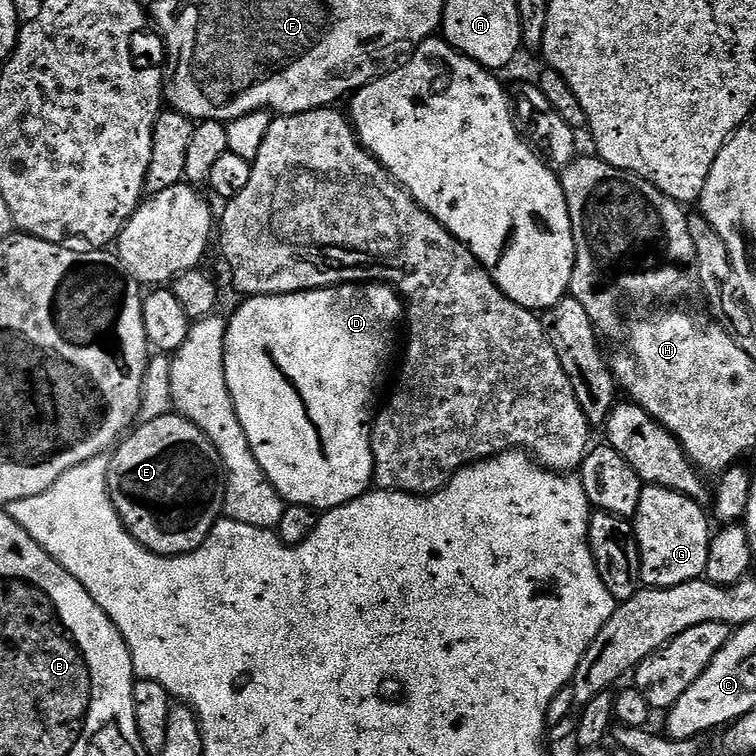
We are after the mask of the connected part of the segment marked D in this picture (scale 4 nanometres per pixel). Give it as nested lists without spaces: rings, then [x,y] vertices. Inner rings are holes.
[[[357,282],[355,284],[337,284],[331,288],[315,288],[309,292],[291,292],[281,296],[249,296],[245,304],[228,320],[228,333],[224,347],[226,362],[226,382],[234,398],[234,410],[238,410],[238,422],[250,438],[250,450],[258,458],[258,466],[270,478],[276,491],[288,504],[301,504],[317,510],[337,508],[354,498],[364,495],[373,487],[372,474],[372,421],[374,407],[372,399],[376,396],[376,387],[392,360],[392,351],[396,348],[396,327],[401,327],[405,319],[404,302],[399,292],[391,284],[379,282]]]

